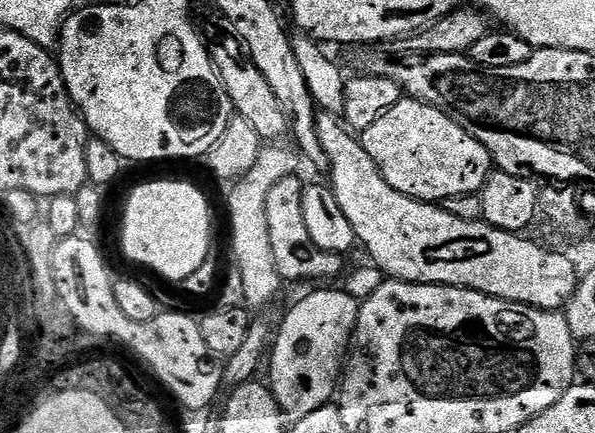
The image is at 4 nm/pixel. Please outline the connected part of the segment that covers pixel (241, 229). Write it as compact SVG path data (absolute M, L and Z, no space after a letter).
M283 145L262 148L253 167L232 186L236 187L227 199L227 211L231 214L231 251L239 266L239 283L243 286L242 302L251 309L269 306L278 297L281 286L279 270L273 261L273 245L269 242L269 221L265 221L265 201L277 181L300 170L301 156L298 150L290 146L279 146Z

